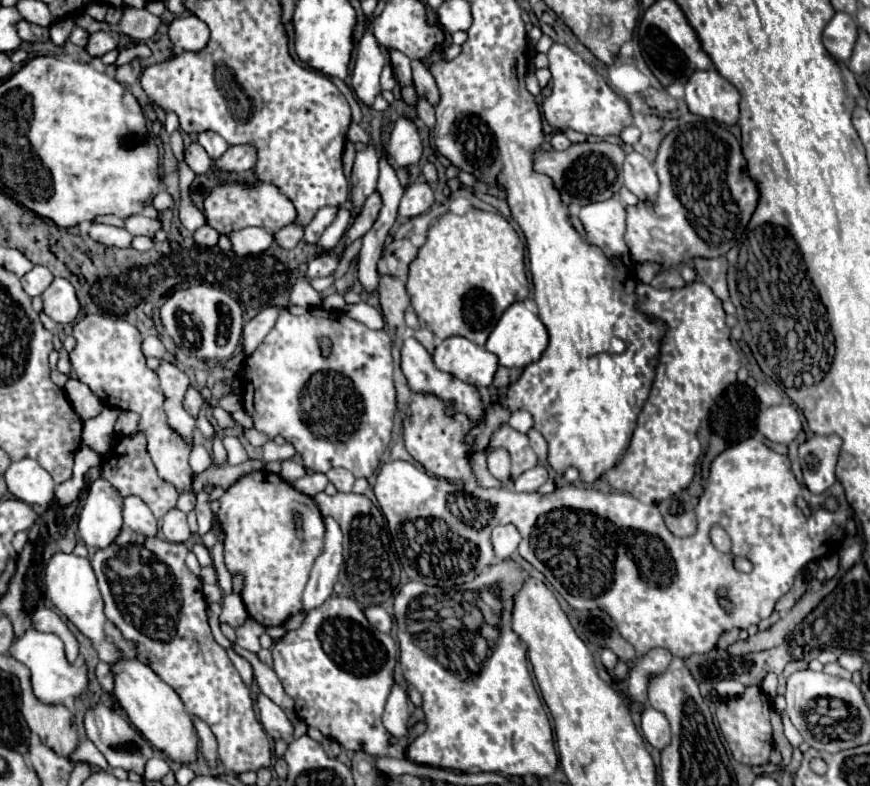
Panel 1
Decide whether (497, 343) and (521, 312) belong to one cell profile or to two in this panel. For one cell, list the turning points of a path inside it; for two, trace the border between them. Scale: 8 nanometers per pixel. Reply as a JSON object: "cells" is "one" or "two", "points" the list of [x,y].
{"cells":"one","points":[[512,312]]}

